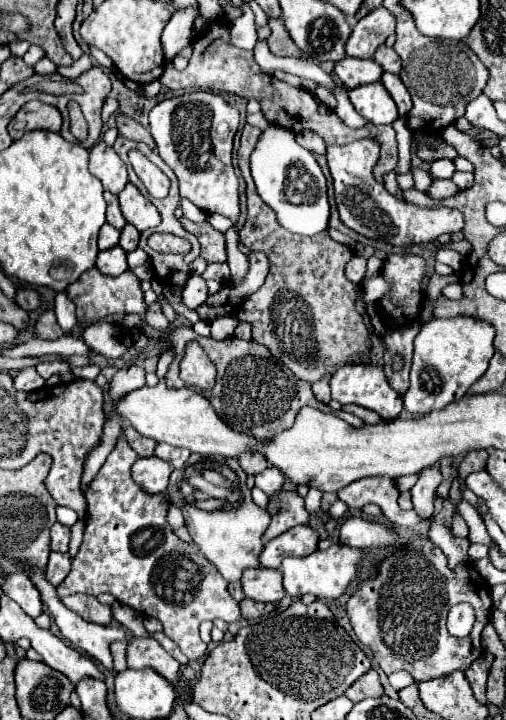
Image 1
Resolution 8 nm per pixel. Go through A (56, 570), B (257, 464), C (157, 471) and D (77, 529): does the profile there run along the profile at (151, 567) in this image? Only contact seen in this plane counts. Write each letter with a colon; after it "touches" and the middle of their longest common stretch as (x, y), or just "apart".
A: touches (66, 576)
B: apart
C: touches (137, 483)
D: touches (81, 541)

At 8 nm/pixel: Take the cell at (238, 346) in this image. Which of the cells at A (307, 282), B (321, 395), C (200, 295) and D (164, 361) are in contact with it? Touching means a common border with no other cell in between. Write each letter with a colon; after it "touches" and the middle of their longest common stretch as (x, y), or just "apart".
A: touches (280, 361)
B: touches (314, 394)
C: apart
D: touches (171, 361)

